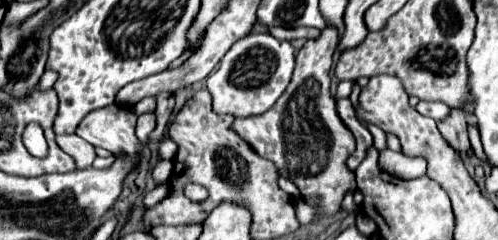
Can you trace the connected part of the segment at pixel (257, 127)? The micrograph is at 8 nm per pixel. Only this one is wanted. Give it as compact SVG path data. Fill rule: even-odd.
M327 24L315 40L307 40L297 54L297 66L293 80L277 104L263 116L249 116L235 120L233 130L241 134L251 148L273 160L283 178L293 180L303 196L321 196L321 204L315 206L319 216L331 216L341 208L347 190L355 190L353 172L345 168L345 160L355 148L353 134L341 124L335 110L335 98L331 96L329 70L333 64L333 52L337 48L339 32L333 24Z

